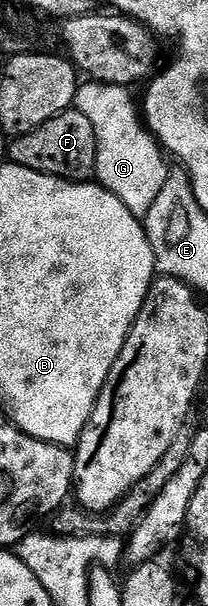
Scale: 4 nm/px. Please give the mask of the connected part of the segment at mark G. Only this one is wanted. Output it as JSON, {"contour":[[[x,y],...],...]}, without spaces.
{"contour":[[[86,81],[79,86],[73,106],[88,118],[96,135],[95,178],[99,186],[120,197],[125,207],[142,219],[164,188],[170,167],[161,144],[149,133],[137,100],[131,94],[126,87]]]}

